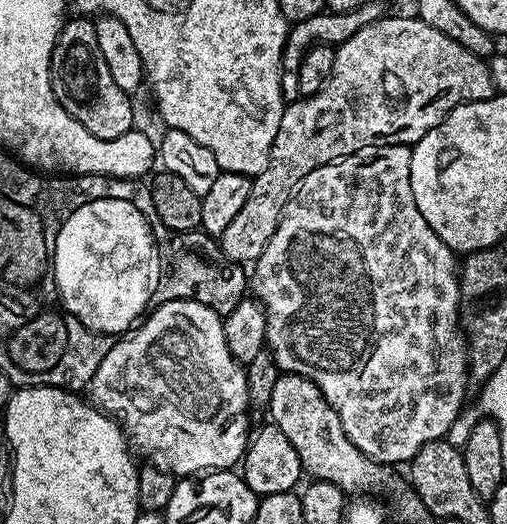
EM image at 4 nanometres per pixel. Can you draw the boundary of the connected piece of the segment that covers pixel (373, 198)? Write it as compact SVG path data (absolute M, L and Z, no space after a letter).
M387 143L386 145L378 145L377 147L364 147L360 151L355 151L353 155L348 155L344 159L336 159L332 163L322 165L318 169L314 169L314 173L310 173L292 192L288 203L284 206L284 211L280 214L278 221L278 229L274 229L274 237L270 237L270 241L262 249L262 253L255 261L254 270L251 272L250 283L256 291L255 298L259 299L260 304L264 307L266 313L266 344L267 350L271 351L274 361L279 365L281 372L289 375L301 375L316 383L318 389L326 397L326 401L338 413L338 417L342 421L342 425L348 432L348 440L354 445L358 445L358 449L366 457L370 457L379 463L389 465L397 465L396 463L411 464L413 457L418 453L418 449L422 449L422 445L433 443L436 439L444 439L447 431L456 423L456 418L460 415L460 410L464 407L464 398L468 395L468 387L470 388L470 380L468 377L468 349L466 346L466 336L462 330L460 321L460 277L458 274L458 255L446 245L446 241L442 241L442 237L438 237L438 233L434 233L434 229L430 229L430 225L426 225L426 217L422 217L422 213L418 213L418 205L414 205L414 189L410 189L410 157L412 156L412 147L402 143Z

